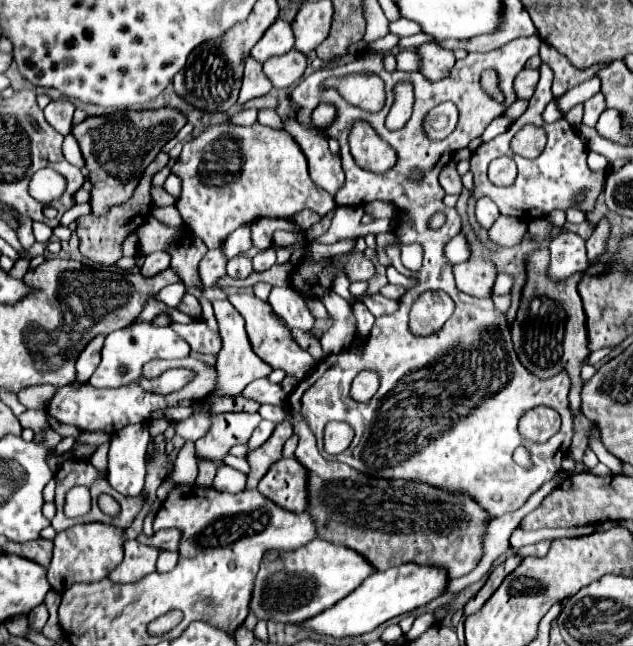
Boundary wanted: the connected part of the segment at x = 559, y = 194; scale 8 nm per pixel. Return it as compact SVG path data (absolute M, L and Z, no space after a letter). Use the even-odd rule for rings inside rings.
M542 62L540 66L540 82L536 86L536 92L534 96L530 98L530 104L528 104L528 110L512 122L512 126L496 136L494 140L490 142L484 142L470 158L470 168L474 172L474 188L472 188L472 196L478 200L478 198L484 198L488 196L498 208L500 208L500 214L508 216L508 214L550 214L552 210L556 208L562 208L562 210L568 210L568 208L574 208L584 212L584 214L590 213L594 209L594 202L596 202L596 196L600 194L602 190L602 182L604 182L604 172L590 172L590 168L586 166L586 156L588 156L588 150L586 146L582 144L582 140L576 136L576 132L572 130L572 126L566 122L566 120L558 120L554 124L546 124L542 120L542 110L546 108L546 102L550 102L552 98L552 92L550 92L550 86L552 86L552 68L548 68L548 64ZM526 124L534 124L534 126L540 126L548 132L548 144L544 148L544 152L534 158L534 160L526 160L526 158L520 158L518 154L512 152L510 148L510 140L514 138L514 134L524 128ZM500 156L510 156L516 160L518 164L518 176L514 180L512 186L496 186L488 180L486 176L486 170L488 170L488 164L494 160L494 158L500 158ZM579 193L585 194L585 200L582 202L576 202L575 196Z

